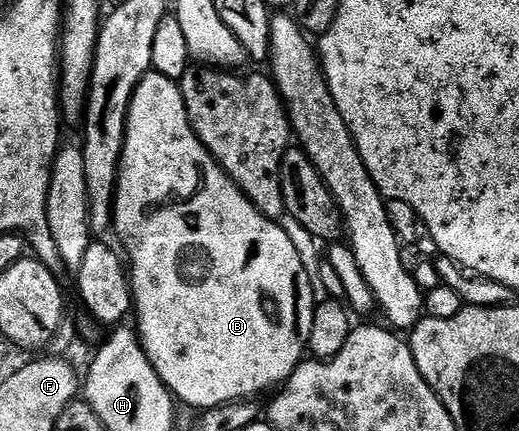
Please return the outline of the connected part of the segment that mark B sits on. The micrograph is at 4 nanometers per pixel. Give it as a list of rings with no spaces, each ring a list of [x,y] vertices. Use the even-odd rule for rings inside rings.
[[[155,72],[140,81],[139,88],[132,98],[128,117],[128,132],[125,138],[124,155],[120,161],[120,177],[116,189],[114,203],[115,233],[120,233],[124,246],[128,249],[127,261],[130,263],[130,281],[134,299],[134,319],[138,325],[138,335],[149,360],[158,372],[158,376],[168,386],[172,394],[182,403],[193,406],[196,412],[217,410],[219,406],[227,406],[229,402],[252,400],[263,390],[271,386],[279,387],[288,381],[293,373],[305,361],[309,353],[311,328],[318,298],[312,287],[312,278],[304,267],[304,258],[296,247],[296,242],[280,227],[279,221],[267,218],[262,211],[244,195],[226,171],[216,162],[212,153],[205,148],[202,140],[194,132],[192,121],[188,119],[186,104],[182,100],[179,82]]]

